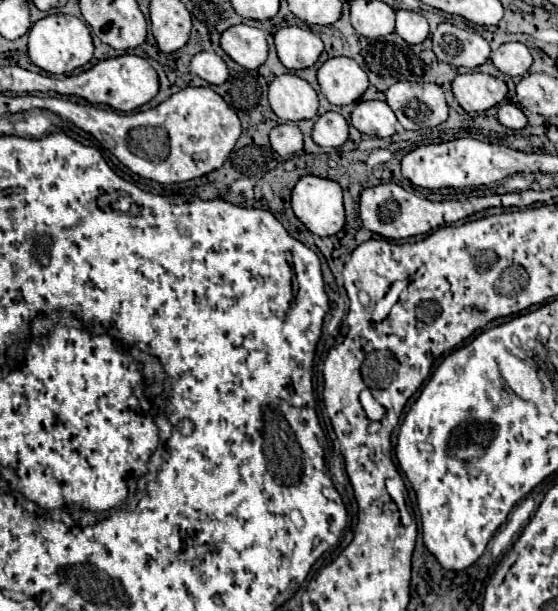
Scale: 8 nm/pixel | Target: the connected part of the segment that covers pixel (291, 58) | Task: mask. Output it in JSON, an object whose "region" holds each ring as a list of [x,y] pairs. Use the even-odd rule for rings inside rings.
{"region":[[[298,26],[280,28],[274,34],[274,44],[278,50],[280,62],[288,70],[312,66],[324,50],[322,40],[312,30],[304,30]]]}

